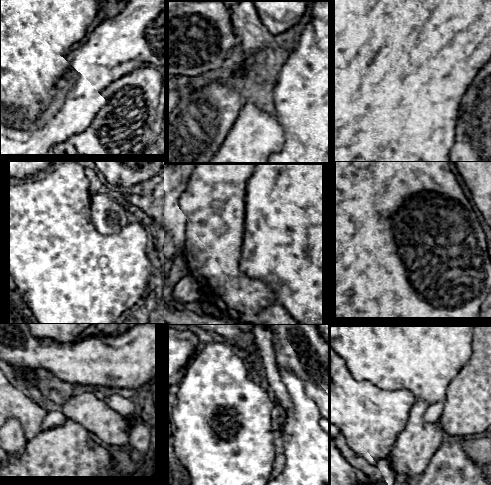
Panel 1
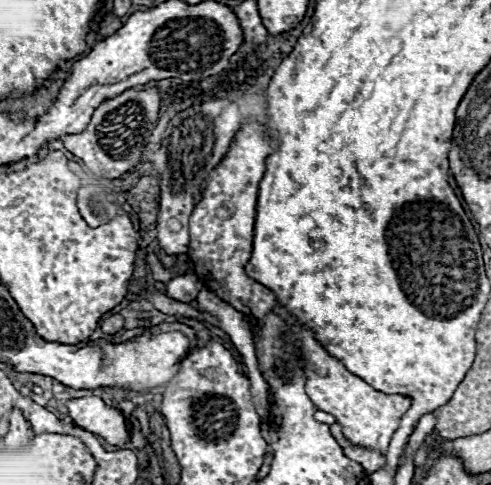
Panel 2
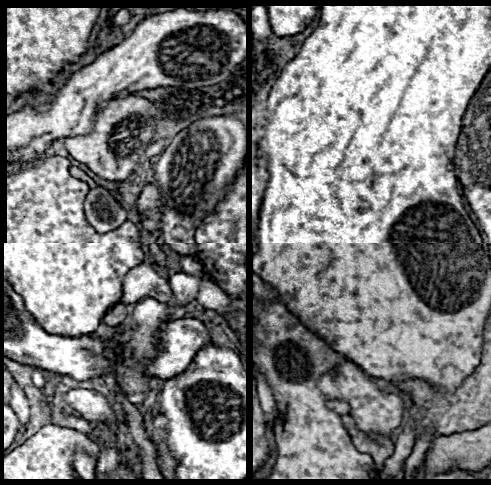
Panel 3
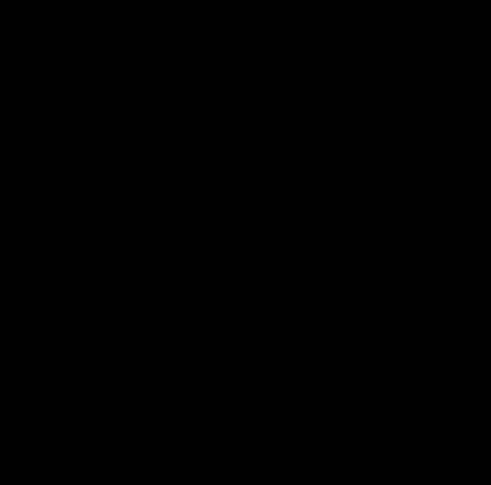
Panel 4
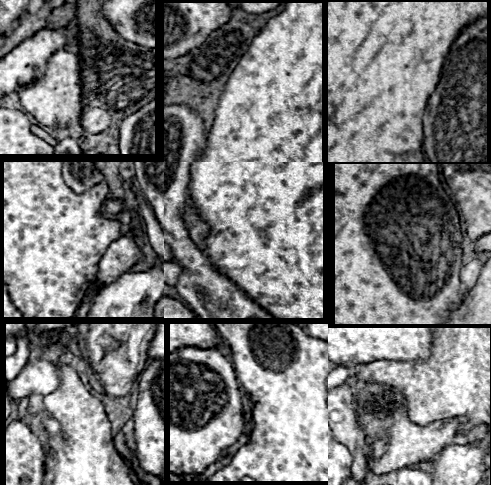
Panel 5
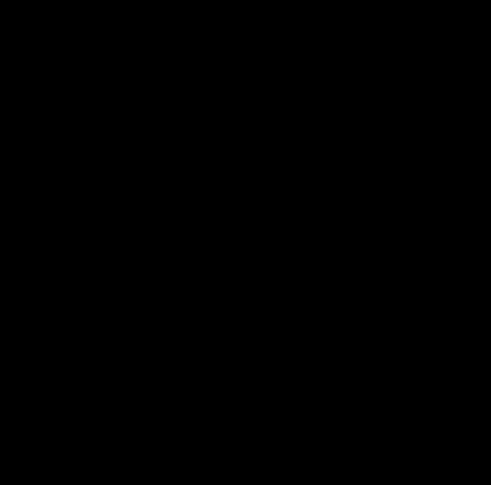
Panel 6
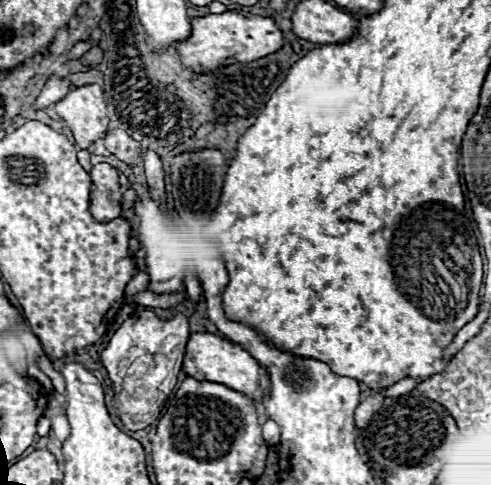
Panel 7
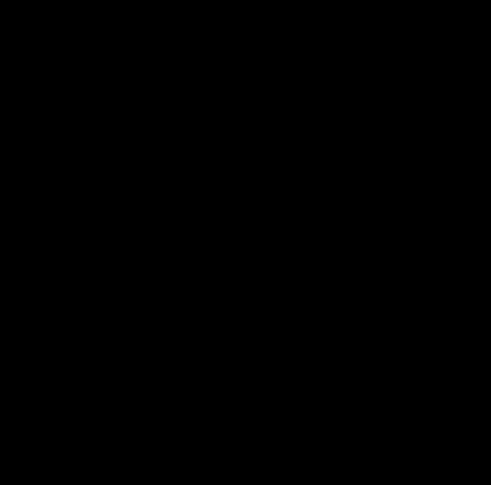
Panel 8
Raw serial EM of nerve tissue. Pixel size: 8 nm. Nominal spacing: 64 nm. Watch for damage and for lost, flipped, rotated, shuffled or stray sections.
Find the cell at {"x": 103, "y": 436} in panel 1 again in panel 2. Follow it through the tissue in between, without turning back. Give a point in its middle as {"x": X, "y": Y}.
{"x": 91, "y": 413}

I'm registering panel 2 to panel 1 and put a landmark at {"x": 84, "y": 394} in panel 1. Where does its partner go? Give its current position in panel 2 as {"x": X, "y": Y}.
{"x": 89, "y": 398}

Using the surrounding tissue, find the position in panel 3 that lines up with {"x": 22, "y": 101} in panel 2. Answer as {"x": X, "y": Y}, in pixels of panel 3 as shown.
{"x": 28, "y": 109}

